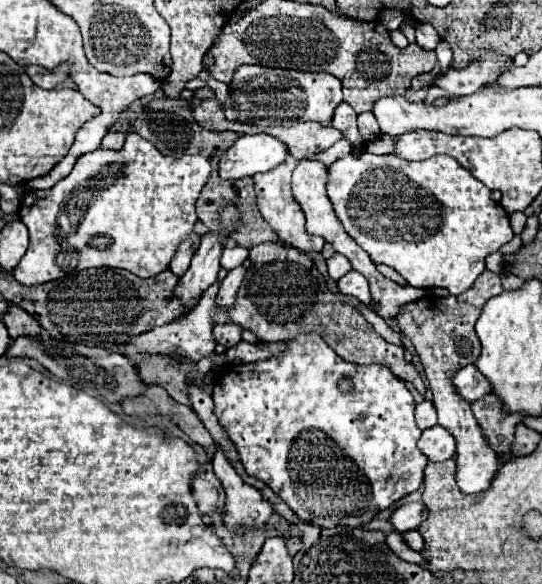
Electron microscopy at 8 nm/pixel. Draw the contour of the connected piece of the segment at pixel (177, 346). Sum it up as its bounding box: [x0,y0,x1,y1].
[124,282,218,362]

